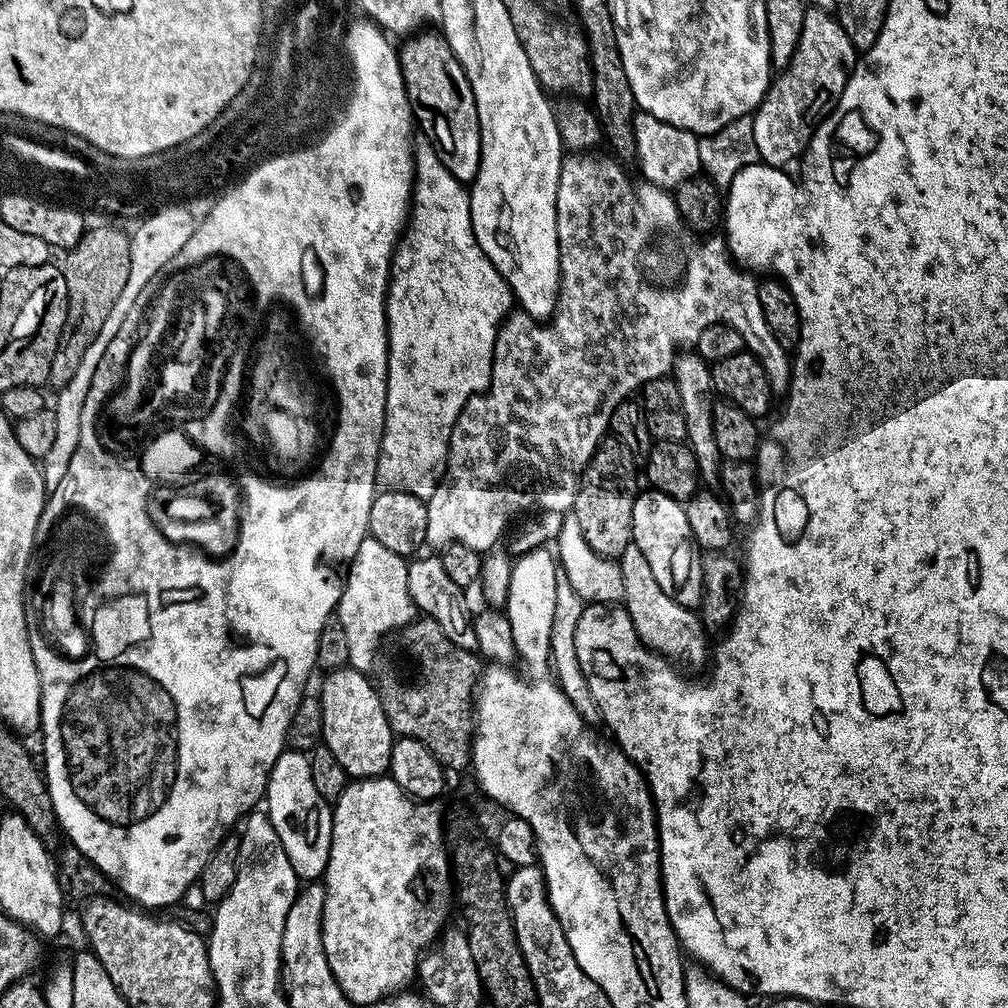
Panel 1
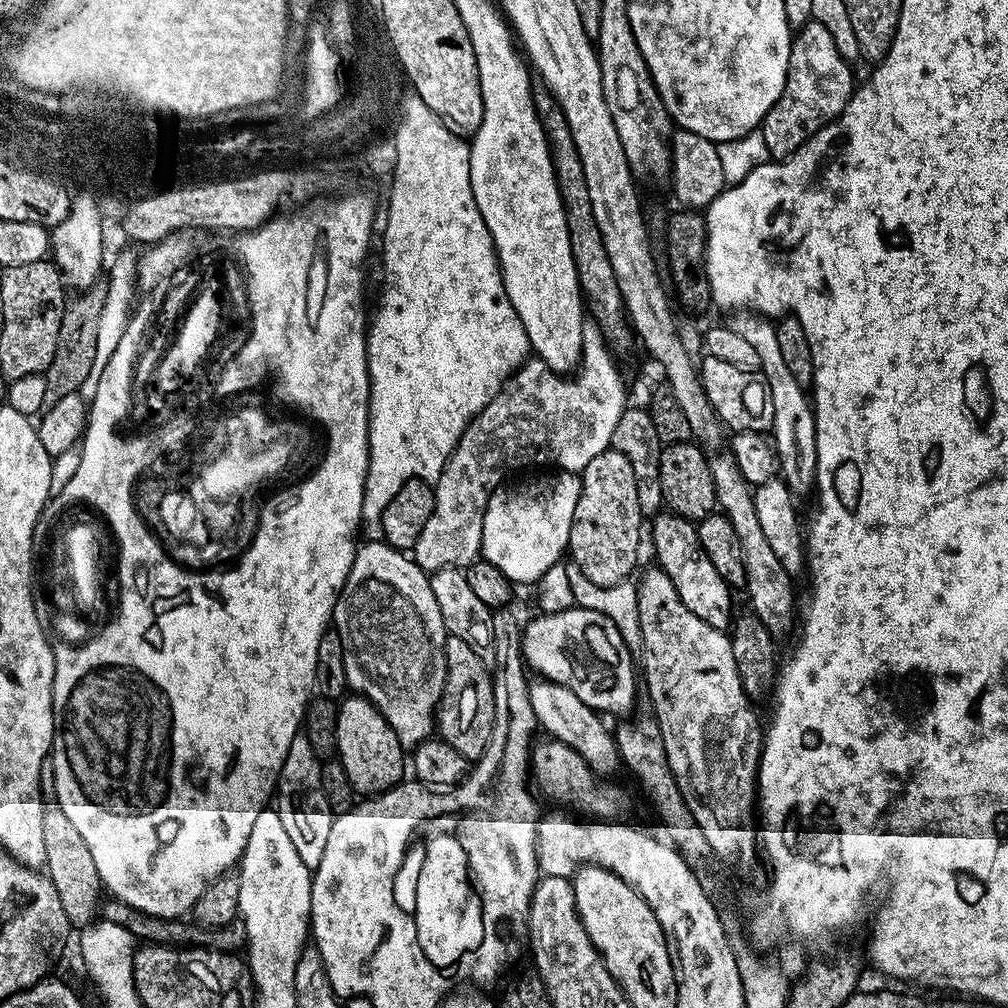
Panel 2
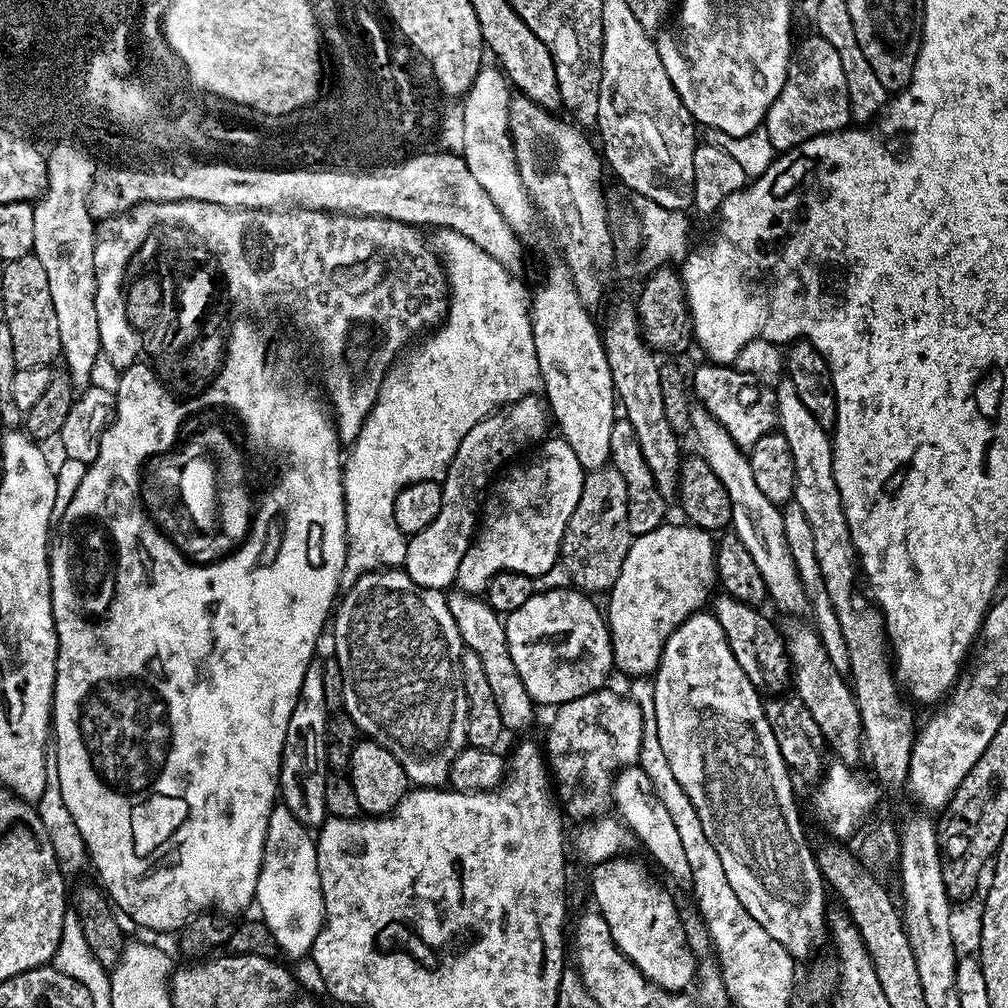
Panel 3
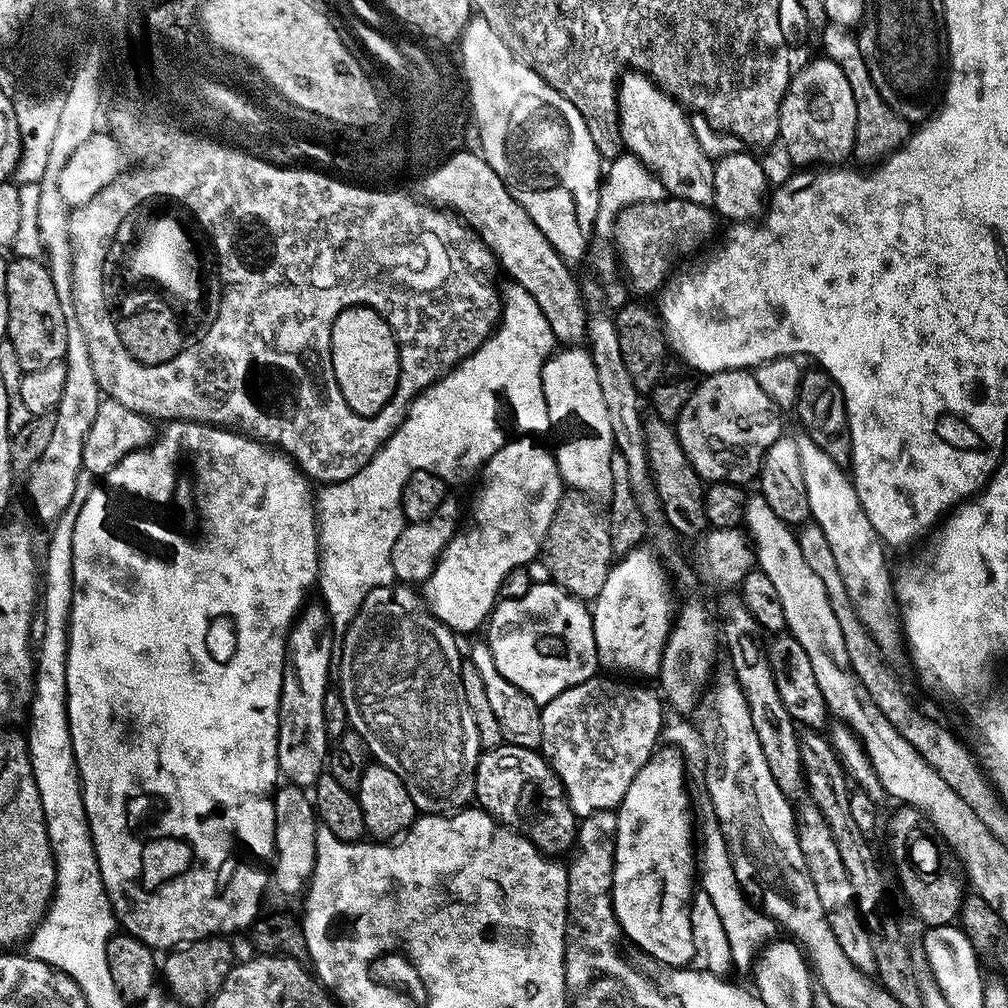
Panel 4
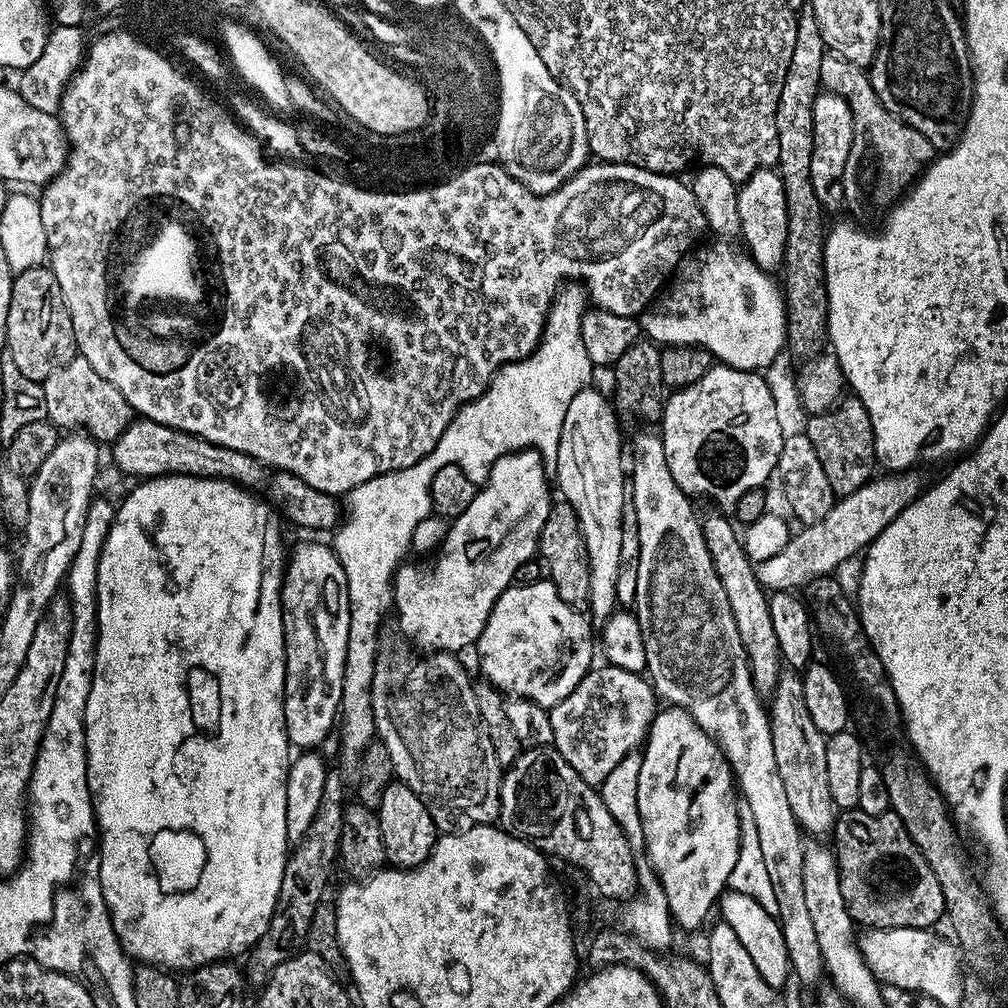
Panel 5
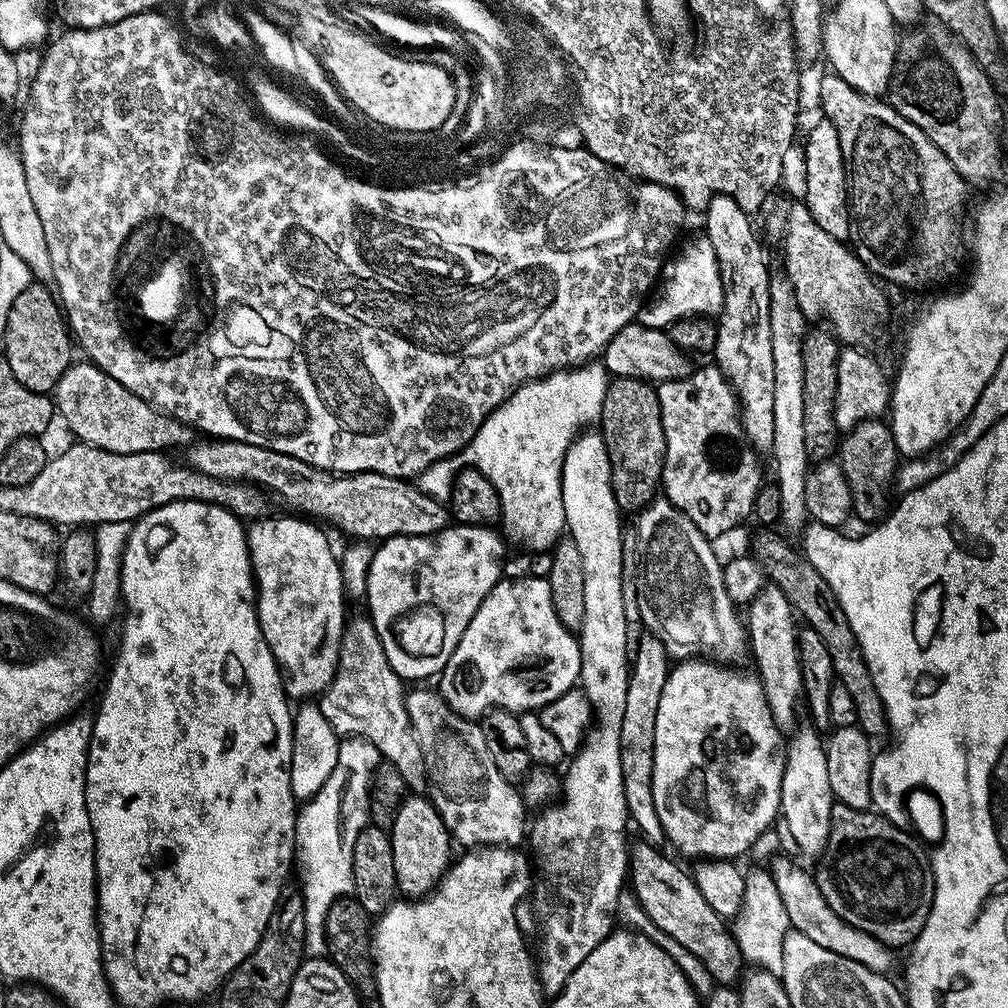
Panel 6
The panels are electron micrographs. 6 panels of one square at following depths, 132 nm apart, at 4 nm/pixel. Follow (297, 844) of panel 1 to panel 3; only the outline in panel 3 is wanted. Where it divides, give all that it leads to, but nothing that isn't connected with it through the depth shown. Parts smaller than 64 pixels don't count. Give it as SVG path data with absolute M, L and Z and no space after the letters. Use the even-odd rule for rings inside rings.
M313 662L306 670L306 678L302 678L302 690L298 702L294 706L294 714L290 714L290 726L286 726L286 742L280 759L280 778L278 792L282 803L288 807L309 830L319 829L328 816L326 810L326 778L330 775L326 758L326 734L328 733L329 712L325 705L325 691L322 688L323 670L319 663Z

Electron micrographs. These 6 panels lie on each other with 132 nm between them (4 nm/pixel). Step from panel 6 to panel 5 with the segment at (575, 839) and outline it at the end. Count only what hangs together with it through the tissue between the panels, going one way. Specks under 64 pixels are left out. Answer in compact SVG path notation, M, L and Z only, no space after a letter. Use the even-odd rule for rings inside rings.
M589 386L583 388L578 394L574 394L574 402L570 402L570 406L566 410L566 418L562 422L562 434L560 435L560 441L558 442L558 462L554 469L554 480L560 483L560 492L566 503L576 511L576 516L580 520L580 529L582 530L582 538L584 539L584 545L586 546L586 554L588 555L588 565L590 566L590 598L588 599L587 607L592 608L591 615L597 616L600 622L603 622L617 611L618 603L616 598L616 583L618 582L619 572L619 551L621 549L621 537L622 537L622 502L623 502L623 490L626 487L626 460L620 457L620 427L622 427L621 421L616 415L616 409L613 401L608 400L600 392L595 392L595 387Z

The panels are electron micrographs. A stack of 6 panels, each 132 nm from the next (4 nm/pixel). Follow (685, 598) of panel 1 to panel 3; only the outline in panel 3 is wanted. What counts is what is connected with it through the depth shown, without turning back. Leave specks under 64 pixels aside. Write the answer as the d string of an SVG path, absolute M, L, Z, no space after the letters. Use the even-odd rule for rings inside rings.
M727 594L717 595L712 604L713 615L719 620L723 632L726 634L727 644L738 661L738 666L746 674L746 678L763 695L783 695L791 685L792 671L786 653L784 637L779 627L751 604L738 602Z

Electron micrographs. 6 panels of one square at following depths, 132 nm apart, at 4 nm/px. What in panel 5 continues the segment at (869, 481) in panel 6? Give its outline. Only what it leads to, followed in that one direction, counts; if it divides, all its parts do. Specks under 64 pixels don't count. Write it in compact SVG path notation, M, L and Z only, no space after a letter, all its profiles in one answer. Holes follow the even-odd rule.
M845 395L837 407L809 415L806 434L810 438L810 446L814 446L814 454L818 454L818 462L822 462L822 470L826 470L826 479L830 481L837 498L854 494L854 490L873 479L878 468L874 430L870 426L870 414L857 396Z

